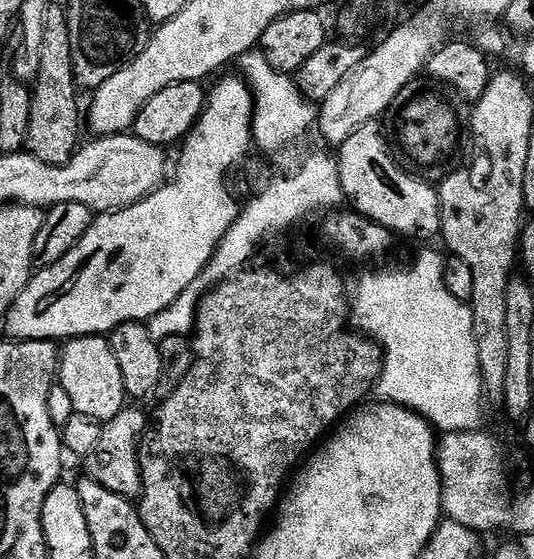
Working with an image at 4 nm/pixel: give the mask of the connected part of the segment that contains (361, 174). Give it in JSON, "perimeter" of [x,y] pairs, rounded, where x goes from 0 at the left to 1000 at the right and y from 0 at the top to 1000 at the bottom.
{"perimeter":[[[700,216],[680,224],[680,231],[665,231],[665,238],[657,238],[657,245],[650,245],[650,252],[642,258],[637,258],[635,270],[639,277],[629,279],[631,301],[635,302],[635,317],[639,318],[639,347],[648,358],[654,356],[659,369],[665,372],[669,383],[684,386],[684,390],[693,392],[699,399],[708,399],[717,403],[725,411],[736,415],[738,422],[751,424],[751,420],[768,420],[773,428],[818,428],[826,417],[826,352],[816,333],[811,335],[803,327],[794,327],[794,318],[783,317],[779,311],[768,309],[745,286],[740,283],[738,272],[728,270],[728,256],[721,250],[721,234],[713,229],[715,222],[712,218]]]}

